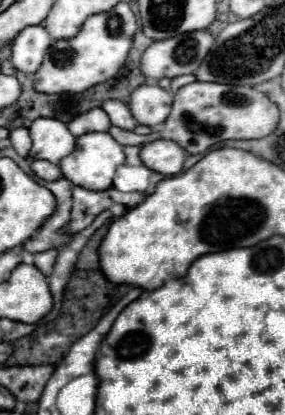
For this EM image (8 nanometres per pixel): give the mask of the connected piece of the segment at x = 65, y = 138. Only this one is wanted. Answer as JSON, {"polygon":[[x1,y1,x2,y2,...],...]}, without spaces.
{"polygon":[[40,117,30,125,32,137,32,157,46,159,50,163,60,163,62,157,70,155,74,149,74,135,68,131,66,123,60,119]]}

